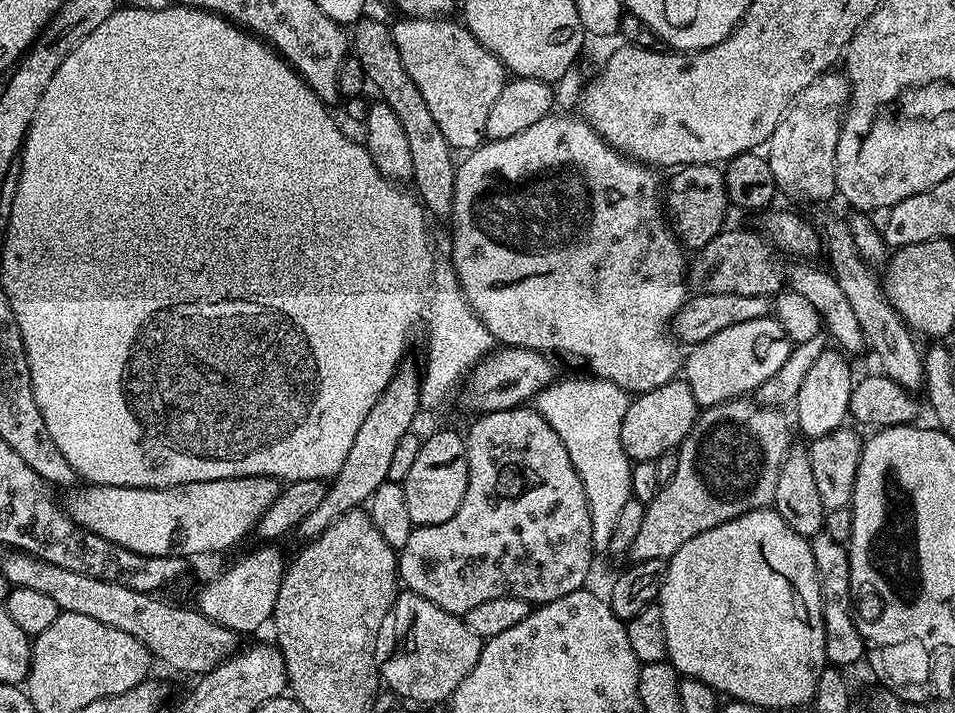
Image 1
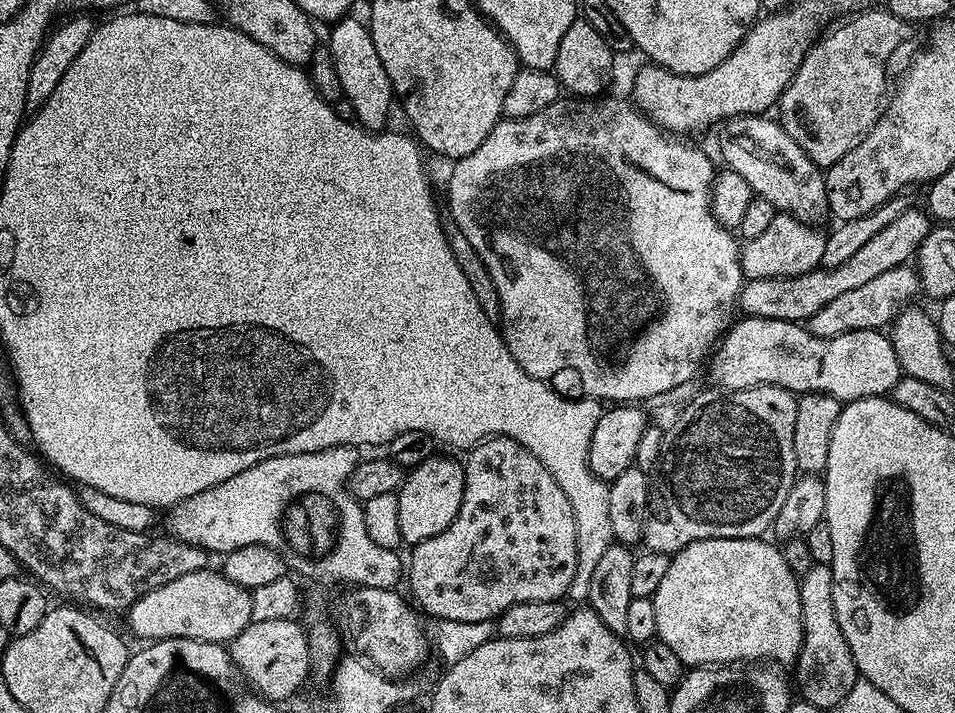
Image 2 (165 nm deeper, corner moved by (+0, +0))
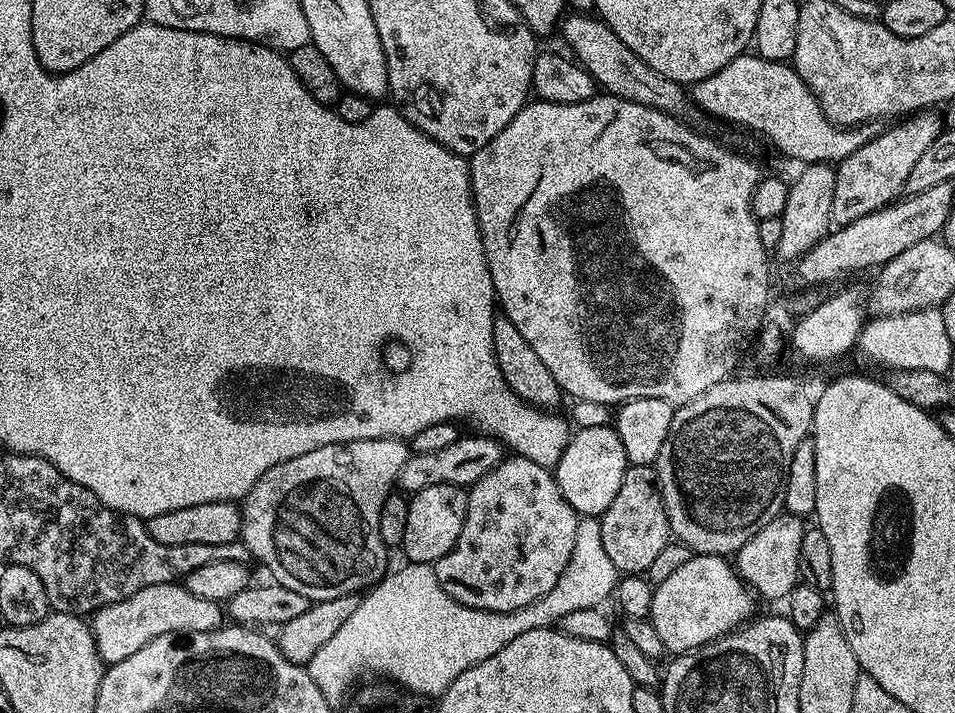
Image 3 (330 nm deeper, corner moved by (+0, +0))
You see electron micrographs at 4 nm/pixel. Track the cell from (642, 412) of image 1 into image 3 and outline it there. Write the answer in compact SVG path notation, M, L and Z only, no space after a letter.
M592 424L581 432L571 433L566 450L555 466L554 475L558 490L562 490L562 498L570 502L574 511L584 518L599 518L618 495L624 472L628 467L628 455L615 427Z

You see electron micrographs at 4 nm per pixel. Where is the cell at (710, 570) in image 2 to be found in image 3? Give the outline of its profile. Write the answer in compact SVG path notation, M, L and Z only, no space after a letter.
M693 554L686 566L670 574L666 582L655 585L655 589L650 619L668 654L693 652L739 628L753 615L753 593L741 580L740 573L723 556Z

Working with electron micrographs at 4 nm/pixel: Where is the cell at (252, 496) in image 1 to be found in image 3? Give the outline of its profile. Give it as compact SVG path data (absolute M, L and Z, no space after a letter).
M387 436L386 438L355 440L345 444L318 446L318 450L310 450L310 454L298 454L298 458L290 458L286 462L266 470L254 482L254 486L250 489L248 495L243 497L242 503L239 505L240 539L244 541L245 546L250 550L252 560L256 562L261 560L264 563L265 570L272 575L269 577L275 583L286 586L286 590L294 590L298 594L302 594L310 602L350 596L375 584L377 580L385 575L386 569L389 567L389 565L387 566L388 556L390 556L389 549L385 548L382 542L382 534L378 534L378 514L382 510L382 502L390 495L391 488L388 487L391 484L393 487L399 481L400 471L405 462L407 462L409 455L409 445L403 439Z

